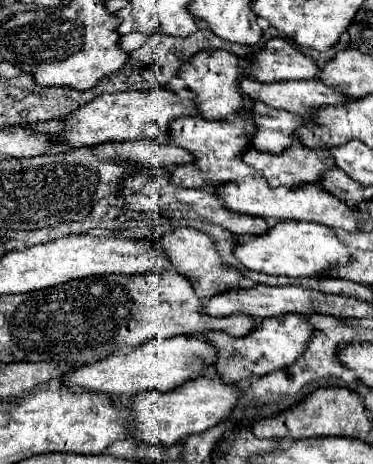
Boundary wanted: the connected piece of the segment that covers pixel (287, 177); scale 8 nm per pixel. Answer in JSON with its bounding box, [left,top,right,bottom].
[244,145,334,187]

